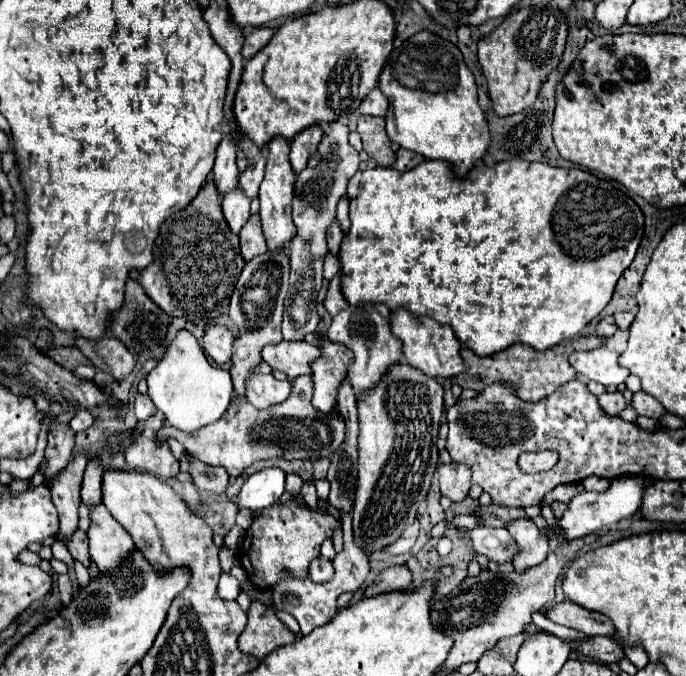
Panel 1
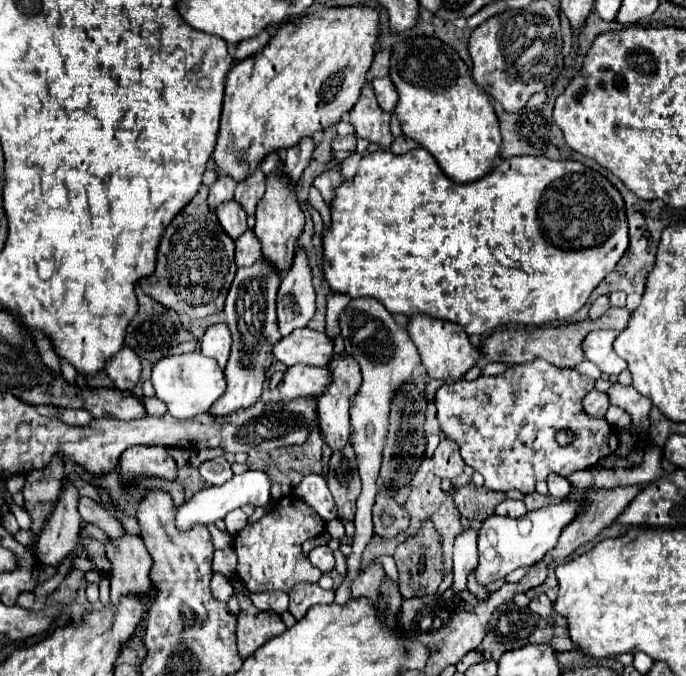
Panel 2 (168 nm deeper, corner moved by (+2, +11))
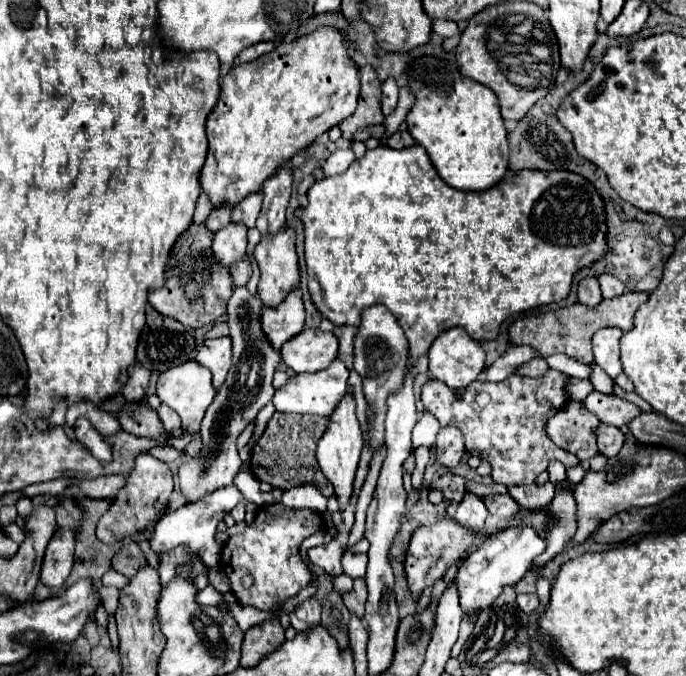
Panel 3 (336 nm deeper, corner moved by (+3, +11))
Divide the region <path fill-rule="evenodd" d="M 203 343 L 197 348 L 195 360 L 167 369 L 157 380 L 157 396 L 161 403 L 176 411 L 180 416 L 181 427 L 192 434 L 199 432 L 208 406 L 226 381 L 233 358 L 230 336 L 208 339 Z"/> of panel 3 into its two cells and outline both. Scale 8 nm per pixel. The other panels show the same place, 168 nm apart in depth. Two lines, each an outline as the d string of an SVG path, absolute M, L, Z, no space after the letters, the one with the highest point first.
M230 336L208 339L197 348L195 360L212 374L212 385L215 390L222 387L232 366L232 342Z
M196 360L188 361L167 369L160 374L157 381L157 396L162 401L161 403L178 413L183 429L192 434L199 432L204 414L217 393L212 385L210 370L197 363Z

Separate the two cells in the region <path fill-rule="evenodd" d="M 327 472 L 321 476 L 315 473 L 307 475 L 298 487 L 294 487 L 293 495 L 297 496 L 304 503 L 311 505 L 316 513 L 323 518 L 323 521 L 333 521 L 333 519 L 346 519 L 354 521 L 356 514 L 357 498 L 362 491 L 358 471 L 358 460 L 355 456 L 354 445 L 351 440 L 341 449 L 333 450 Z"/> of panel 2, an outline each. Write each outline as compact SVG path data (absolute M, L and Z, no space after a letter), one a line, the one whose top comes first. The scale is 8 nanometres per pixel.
M349 440L343 448L333 450L332 454L324 475L338 509L338 519L354 521L362 482L353 442Z
M315 473L307 475L299 482L298 487L294 487L293 495L311 505L312 509L315 509L315 512L323 518L323 521L328 522L338 518L338 509L325 475Z

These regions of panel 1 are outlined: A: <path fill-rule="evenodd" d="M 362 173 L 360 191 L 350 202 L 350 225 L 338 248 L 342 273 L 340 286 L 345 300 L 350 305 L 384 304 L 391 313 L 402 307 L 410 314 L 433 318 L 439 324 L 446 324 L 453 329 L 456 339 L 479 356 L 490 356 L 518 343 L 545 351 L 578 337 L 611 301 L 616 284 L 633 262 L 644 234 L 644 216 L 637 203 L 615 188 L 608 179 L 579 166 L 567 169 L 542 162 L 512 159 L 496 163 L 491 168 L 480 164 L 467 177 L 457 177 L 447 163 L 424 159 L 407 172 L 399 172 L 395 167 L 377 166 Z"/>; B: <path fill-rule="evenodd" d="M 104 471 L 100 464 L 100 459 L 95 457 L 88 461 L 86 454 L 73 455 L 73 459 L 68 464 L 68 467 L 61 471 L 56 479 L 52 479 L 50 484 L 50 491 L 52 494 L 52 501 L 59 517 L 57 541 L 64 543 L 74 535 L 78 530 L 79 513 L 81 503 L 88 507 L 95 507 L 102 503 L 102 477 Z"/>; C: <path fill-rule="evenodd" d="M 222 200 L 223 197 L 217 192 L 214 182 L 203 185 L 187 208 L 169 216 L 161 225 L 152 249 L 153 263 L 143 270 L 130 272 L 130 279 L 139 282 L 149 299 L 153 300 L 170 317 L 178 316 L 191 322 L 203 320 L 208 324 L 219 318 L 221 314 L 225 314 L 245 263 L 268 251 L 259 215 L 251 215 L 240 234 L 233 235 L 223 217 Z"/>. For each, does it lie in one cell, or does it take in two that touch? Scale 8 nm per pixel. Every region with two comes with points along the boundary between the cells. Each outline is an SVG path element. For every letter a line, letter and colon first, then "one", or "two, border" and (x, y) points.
A: one
B: two, border (88, 461), (81, 478), (79, 492), (82, 502)
C: two, border (238, 235), (240, 255), (246, 262)

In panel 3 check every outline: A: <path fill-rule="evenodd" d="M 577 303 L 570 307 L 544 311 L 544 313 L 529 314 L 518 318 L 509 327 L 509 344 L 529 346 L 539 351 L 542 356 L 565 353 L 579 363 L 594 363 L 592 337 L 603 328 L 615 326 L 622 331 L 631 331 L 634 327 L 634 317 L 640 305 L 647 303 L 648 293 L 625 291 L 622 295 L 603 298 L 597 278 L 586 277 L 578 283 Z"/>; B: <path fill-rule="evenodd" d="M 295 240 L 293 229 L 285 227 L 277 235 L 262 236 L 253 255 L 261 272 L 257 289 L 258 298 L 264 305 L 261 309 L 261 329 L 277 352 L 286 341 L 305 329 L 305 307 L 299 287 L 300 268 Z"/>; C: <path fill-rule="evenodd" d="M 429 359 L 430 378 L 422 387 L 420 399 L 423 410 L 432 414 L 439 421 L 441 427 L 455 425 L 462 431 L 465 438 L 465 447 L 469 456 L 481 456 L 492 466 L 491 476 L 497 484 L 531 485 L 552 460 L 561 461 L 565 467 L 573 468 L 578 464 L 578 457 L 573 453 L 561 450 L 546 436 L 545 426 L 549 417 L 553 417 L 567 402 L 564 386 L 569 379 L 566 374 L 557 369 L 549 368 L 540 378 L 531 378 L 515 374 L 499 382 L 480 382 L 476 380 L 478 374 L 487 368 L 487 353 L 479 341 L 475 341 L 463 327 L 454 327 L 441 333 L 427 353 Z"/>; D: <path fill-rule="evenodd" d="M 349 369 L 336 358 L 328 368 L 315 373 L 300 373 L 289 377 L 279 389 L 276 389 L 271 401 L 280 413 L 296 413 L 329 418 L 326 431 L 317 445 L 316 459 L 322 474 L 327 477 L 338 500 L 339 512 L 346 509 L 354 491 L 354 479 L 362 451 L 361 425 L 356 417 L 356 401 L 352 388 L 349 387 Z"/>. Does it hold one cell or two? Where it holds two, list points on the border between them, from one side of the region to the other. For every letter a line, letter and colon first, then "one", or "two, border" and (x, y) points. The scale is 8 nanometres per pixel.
A: two, border (603, 298), (592, 307), (578, 302)
B: two, border (298, 286), (276, 306), (264, 307)
C: two, border (430, 377), (437, 378), (452, 388), (461, 388), (475, 380)
D: two, border (349, 387), (340, 402), (330, 413), (329, 418)

